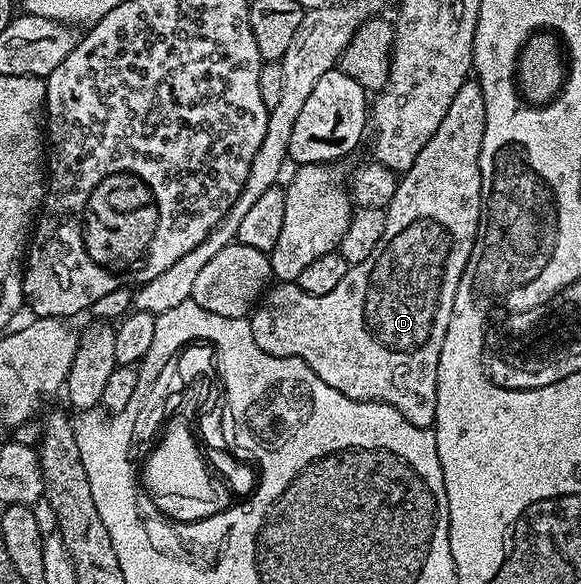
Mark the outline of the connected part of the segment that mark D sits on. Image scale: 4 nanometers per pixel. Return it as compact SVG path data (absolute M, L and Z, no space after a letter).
M469 80L462 84L462 88L458 88L458 93L454 95L454 100L450 103L446 116L442 116L442 124L438 124L438 132L434 132L434 136L430 138L426 148L422 148L422 152L418 152L418 160L414 160L414 164L410 164L410 168L403 171L402 177L397 181L394 196L386 208L388 216L386 232L382 236L382 240L378 240L378 248L374 248L374 252L370 252L370 256L366 256L366 260L362 260L360 266L349 266L346 276L338 283L338 288L326 292L326 296L310 296L295 282L273 285L259 299L258 305L250 314L252 335L258 348L262 348L262 352L273 354L279 358L301 358L319 378L326 380L326 384L330 384L330 388L338 388L338 392L342 392L342 396L350 396L359 402L385 402L398 412L402 412L402 416L406 416L406 420L410 420L410 424L425 428L431 427L436 421L438 360L442 352L442 344L446 340L446 328L450 328L456 289L464 275L464 266L472 255L472 244L476 241L476 233L480 231L482 213L480 149L482 148L482 136L485 132L486 108L482 100L482 88L479 82Z

